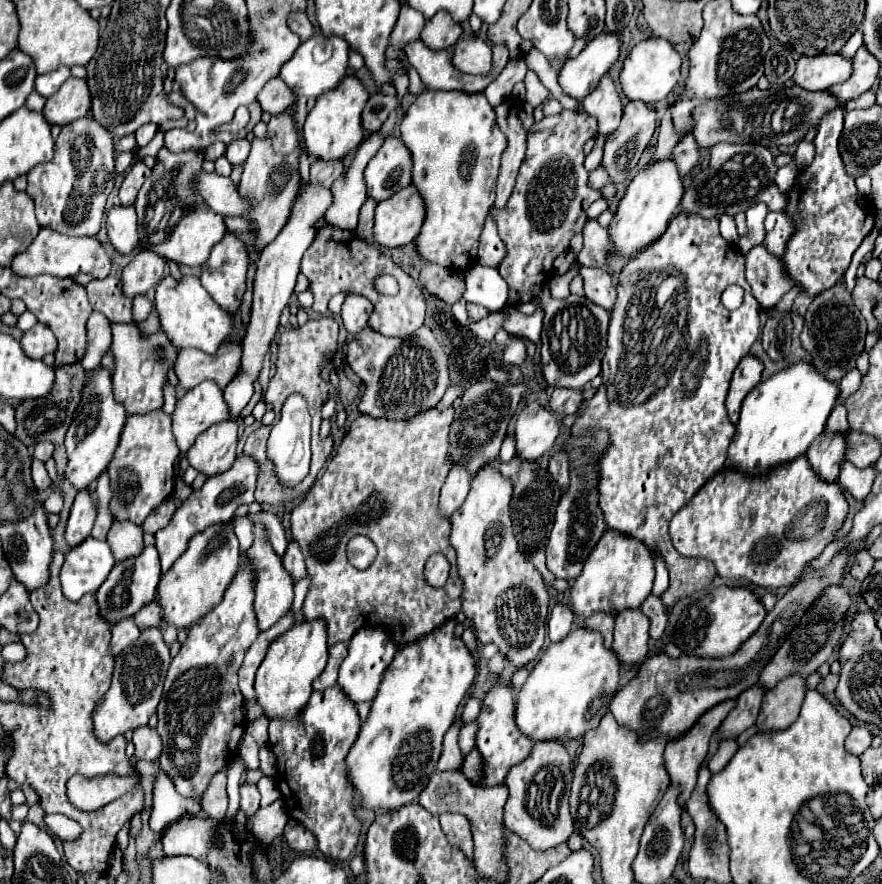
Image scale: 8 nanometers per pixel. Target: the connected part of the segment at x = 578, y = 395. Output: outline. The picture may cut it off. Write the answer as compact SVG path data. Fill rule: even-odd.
M555 388L551 394L551 408L559 416L573 414L583 402L581 390L567 390L567 388Z

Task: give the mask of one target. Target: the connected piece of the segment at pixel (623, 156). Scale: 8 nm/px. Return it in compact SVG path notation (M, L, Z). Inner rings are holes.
M633 100L627 102L619 128L607 136L605 154L603 154L603 166L607 168L607 172L615 184L623 182L629 176L629 172L637 166L643 150L647 148L647 144L655 132L655 120L657 120L655 110L651 106L647 106L645 102L633 102Z

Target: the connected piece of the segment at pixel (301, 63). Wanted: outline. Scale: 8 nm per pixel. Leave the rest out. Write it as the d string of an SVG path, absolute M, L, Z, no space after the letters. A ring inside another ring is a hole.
M313 36L305 42L299 44L299 48L295 50L293 58L289 58L289 62L285 62L285 66L281 66L279 70L279 78L293 90L293 94L299 96L307 96L307 98L317 98L329 90L333 90L339 80L347 74L347 52L349 52L349 44L341 38L329 38L329 36Z

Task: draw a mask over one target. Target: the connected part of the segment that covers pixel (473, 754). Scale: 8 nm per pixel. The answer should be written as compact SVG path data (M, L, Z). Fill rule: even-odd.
M475 748L465 756L461 772L465 774L465 778L469 778L469 782L473 786L481 786L481 782L483 782L483 762L481 762L481 754Z

